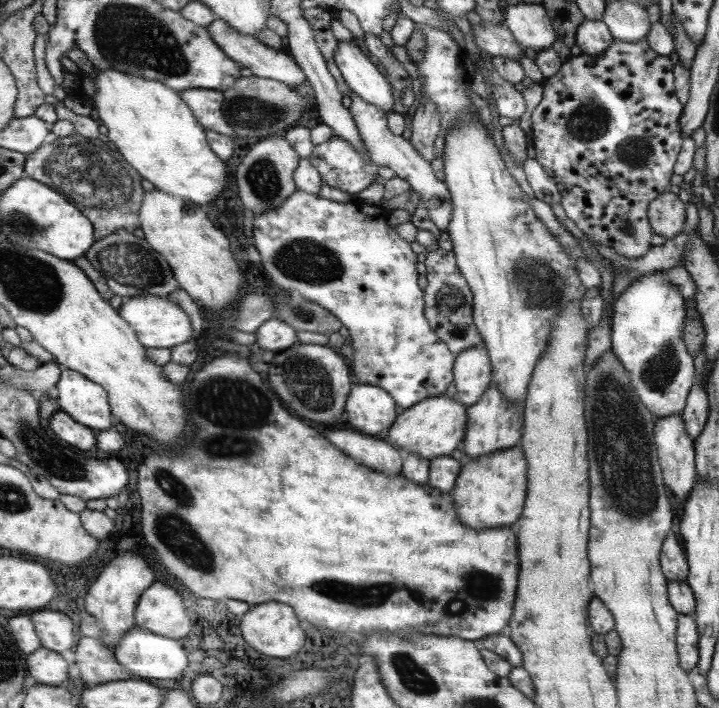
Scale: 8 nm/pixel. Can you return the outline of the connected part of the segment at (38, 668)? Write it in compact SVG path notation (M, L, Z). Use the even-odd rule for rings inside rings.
M41 647L27 658L30 676L40 684L60 686L68 677L68 663L61 653Z

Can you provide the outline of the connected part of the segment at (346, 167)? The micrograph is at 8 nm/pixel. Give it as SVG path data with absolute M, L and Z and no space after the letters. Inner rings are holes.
M334 136L330 140L316 145L309 158L312 166L320 173L321 180L327 186L358 195L374 183L377 176L378 165L366 160L358 150L346 139Z

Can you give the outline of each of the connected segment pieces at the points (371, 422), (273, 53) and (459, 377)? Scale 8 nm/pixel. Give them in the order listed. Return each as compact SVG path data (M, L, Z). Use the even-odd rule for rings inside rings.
M354 386L346 404L346 422L360 432L380 432L392 426L396 420L396 404L393 395L379 386Z
M216 18L210 25L208 30L213 36L213 39L218 43L218 47L222 51L226 51L226 55L230 59L238 60L243 68L248 68L252 71L252 75L259 78L268 78L270 80L286 83L291 88L298 88L306 81L304 71L297 66L296 60L288 54L287 50L274 50L273 47L265 46L265 43L260 42L256 35L242 34L225 20Z
M484 344L458 353L454 365L453 395L464 406L476 404L493 383L493 364Z

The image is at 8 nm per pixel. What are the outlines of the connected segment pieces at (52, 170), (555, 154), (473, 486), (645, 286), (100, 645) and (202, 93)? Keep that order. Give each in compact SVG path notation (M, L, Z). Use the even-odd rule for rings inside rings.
M76 134L72 137L65 137L61 140L49 139L42 144L41 148L30 153L25 160L25 175L37 182L46 182L45 186L52 187L70 202L77 204L78 209L90 218L94 225L96 239L107 237L116 230L126 230L130 233L141 228L142 199L146 195L146 178L138 174L133 166L122 156L120 150L111 141L92 140Z
M614 39L612 45L605 54L598 57L590 57L581 54L562 64L559 72L549 77L543 83L543 98L538 107L532 112L530 118L532 124L533 144L536 151L535 159L544 167L544 170L552 175L562 198L560 204L564 207L566 217L574 221L576 226L588 235L594 243L614 248L615 254L620 253L628 258L638 258L650 251L650 238L653 228L648 224L649 205L654 199L661 197L670 188L670 179L674 174L674 165L680 156L680 144L682 144L681 128L678 128L678 120L681 120L682 102L675 92L675 77L672 74L672 60L662 57L654 51L646 40L640 42L622 42Z
M520 444L499 449L492 454L467 459L463 462L456 484L451 490L458 502L458 520L473 530L515 528L524 512L528 496L528 459Z
M664 270L642 276L632 281L627 289L613 304L611 320L611 340L614 354L621 360L622 366L630 372L634 390L650 412L656 418L681 414L685 410L690 389L694 382L694 358L688 350L684 339L686 322L686 302L684 296L678 292L678 286L664 278Z
M81 637L75 652L79 657L77 662L83 669L83 680L92 682L91 685L130 678L115 654L100 639Z
M191 89L178 93L186 101L186 105L193 110L193 114L205 130L211 130L224 136L236 135L222 113L220 106L224 102L224 95L221 91Z

